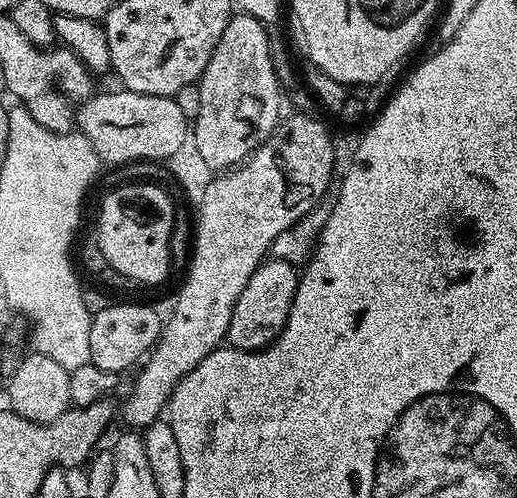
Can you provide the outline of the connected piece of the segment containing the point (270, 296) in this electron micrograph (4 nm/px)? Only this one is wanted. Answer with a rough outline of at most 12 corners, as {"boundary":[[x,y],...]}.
{"boundary":[[270,256],[248,276],[225,341],[264,350],[286,326],[300,270]]}

